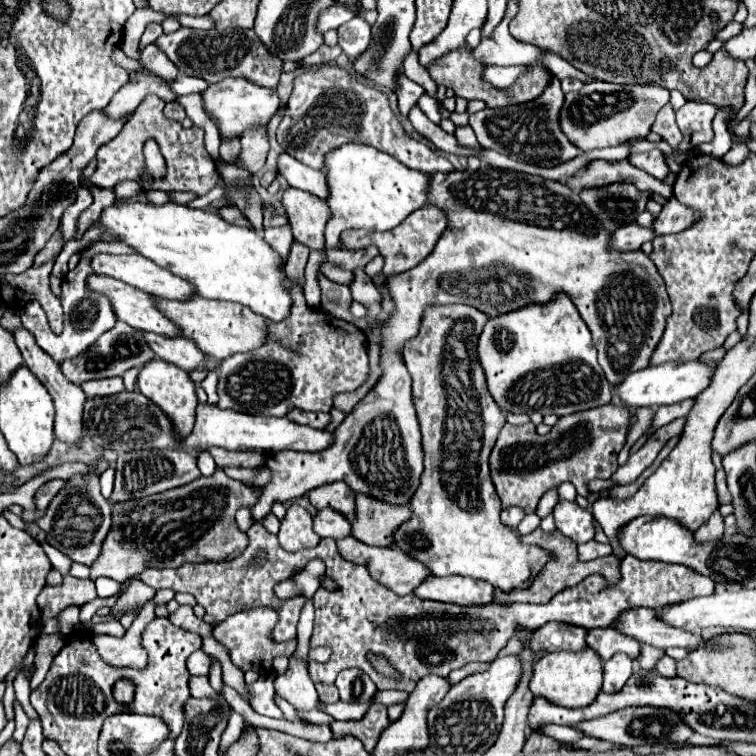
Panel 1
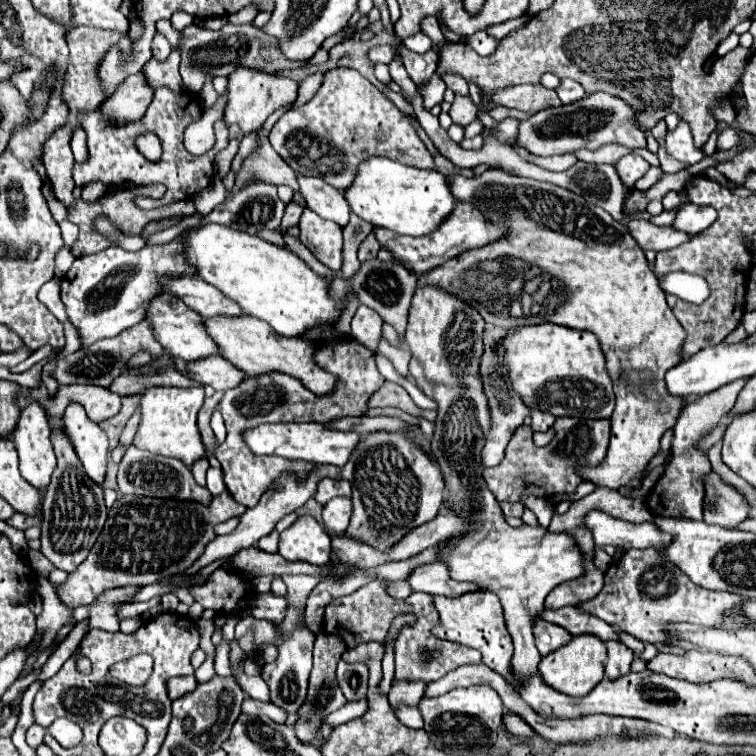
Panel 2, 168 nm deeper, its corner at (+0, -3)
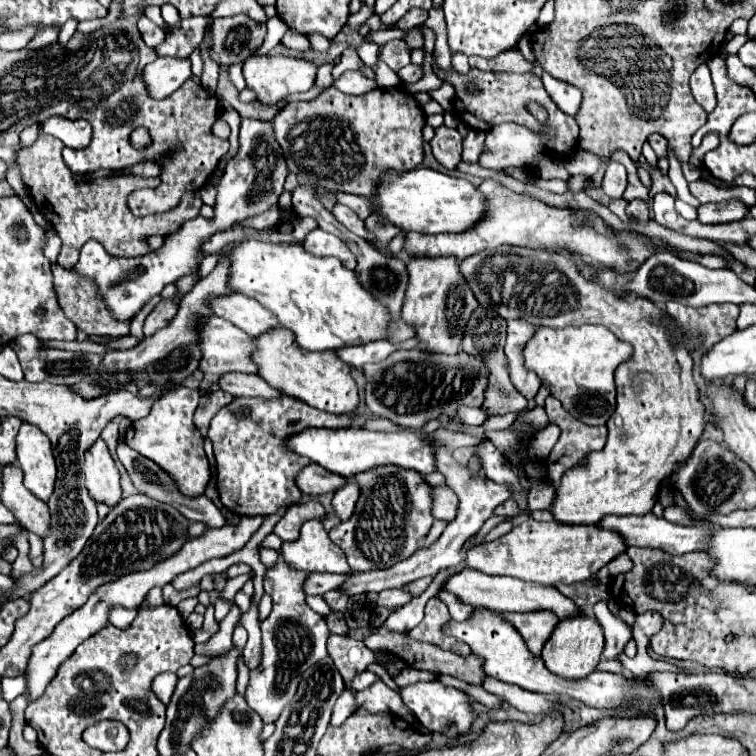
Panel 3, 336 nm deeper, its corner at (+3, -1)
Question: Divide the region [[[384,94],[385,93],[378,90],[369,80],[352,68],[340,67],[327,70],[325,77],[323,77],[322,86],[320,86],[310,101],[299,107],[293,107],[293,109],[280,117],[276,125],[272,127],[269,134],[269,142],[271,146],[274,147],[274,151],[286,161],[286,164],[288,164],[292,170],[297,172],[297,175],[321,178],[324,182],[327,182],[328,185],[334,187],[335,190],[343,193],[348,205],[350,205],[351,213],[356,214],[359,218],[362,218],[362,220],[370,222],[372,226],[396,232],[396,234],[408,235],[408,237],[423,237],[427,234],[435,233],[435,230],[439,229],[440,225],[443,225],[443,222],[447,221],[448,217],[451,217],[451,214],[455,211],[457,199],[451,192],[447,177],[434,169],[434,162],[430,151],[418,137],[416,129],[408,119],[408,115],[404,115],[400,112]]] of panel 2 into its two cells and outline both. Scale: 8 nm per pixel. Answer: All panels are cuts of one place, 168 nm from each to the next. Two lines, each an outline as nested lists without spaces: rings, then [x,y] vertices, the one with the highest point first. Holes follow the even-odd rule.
[[[340,67],[327,70],[322,86],[310,101],[299,107],[293,107],[280,117],[272,127],[269,142],[274,151],[297,172],[297,175],[321,178],[343,194],[352,187],[360,163],[373,157],[390,158],[393,162],[420,169],[434,169],[430,151],[418,137],[408,115],[400,112],[384,94],[352,68]]]
[[[373,157],[360,163],[358,175],[354,179],[352,187],[344,194],[351,213],[356,214],[372,226],[385,228],[396,234],[408,235],[408,237],[423,237],[435,233],[443,222],[455,211],[457,199],[451,192],[447,177],[435,169],[420,169],[406,166],[400,162],[393,162],[390,158]]]

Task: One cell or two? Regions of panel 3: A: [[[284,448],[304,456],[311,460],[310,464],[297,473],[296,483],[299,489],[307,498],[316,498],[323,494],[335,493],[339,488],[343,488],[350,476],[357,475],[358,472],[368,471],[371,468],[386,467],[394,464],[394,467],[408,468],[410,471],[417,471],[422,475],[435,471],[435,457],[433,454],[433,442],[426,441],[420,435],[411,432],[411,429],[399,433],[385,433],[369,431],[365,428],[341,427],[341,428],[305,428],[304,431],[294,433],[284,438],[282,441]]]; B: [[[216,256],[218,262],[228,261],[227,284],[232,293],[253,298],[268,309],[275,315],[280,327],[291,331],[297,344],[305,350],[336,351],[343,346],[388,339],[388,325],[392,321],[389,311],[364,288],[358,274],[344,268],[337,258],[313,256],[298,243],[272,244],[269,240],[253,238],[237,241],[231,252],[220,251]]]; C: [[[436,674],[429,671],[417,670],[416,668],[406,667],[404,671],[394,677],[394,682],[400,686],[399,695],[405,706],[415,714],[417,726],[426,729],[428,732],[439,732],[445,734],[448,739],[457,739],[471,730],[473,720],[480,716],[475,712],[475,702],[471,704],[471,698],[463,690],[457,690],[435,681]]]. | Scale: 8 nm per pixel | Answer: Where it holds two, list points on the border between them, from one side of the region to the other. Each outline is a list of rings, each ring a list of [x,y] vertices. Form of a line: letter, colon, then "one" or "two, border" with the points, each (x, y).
A: two, border (311, 462), (318, 463), (326, 470), (333, 471), (347, 479)
B: one
C: two, border (434, 680), (420, 680), (400, 687)

